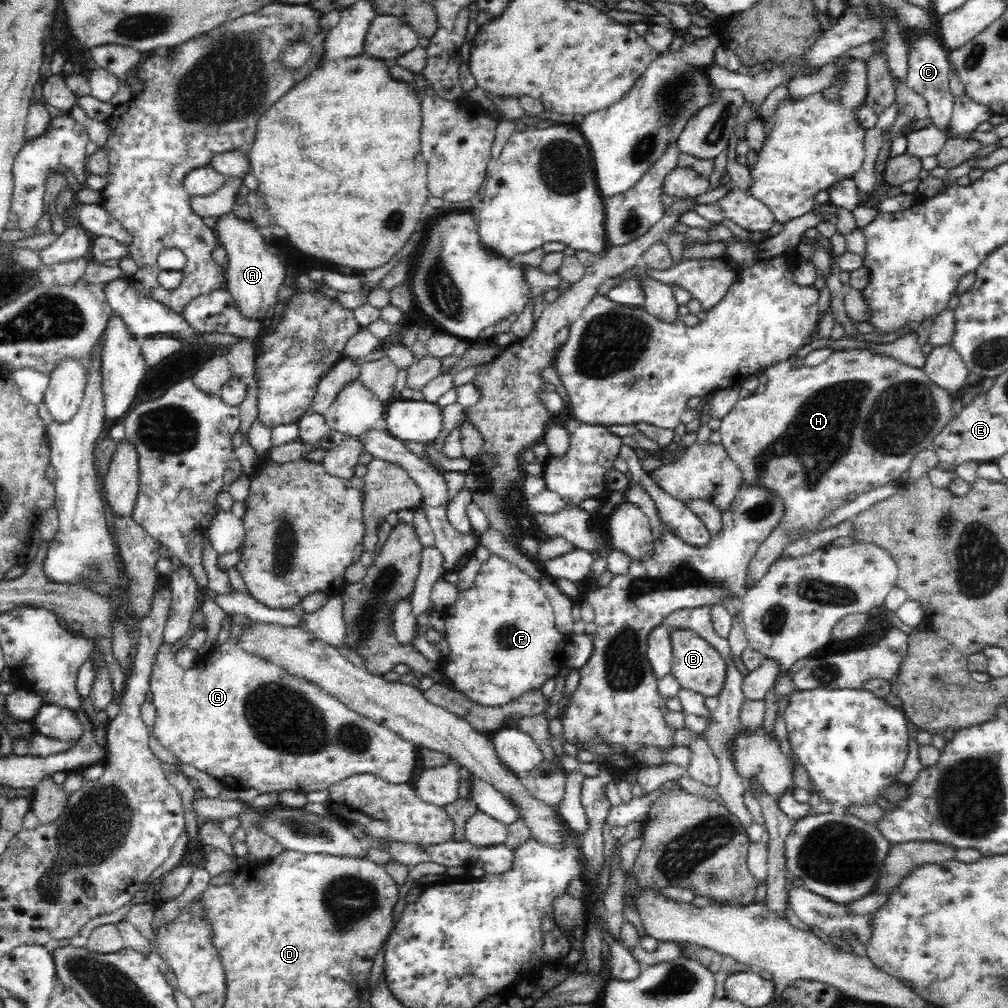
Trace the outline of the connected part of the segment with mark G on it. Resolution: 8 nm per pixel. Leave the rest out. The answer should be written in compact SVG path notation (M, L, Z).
M234 622L230 637L222 644L212 647L211 651L205 654L198 665L192 669L182 669L176 663L173 650L174 642L164 642L162 636L162 642L160 642L160 648L155 657L155 664L152 665L152 674L148 685L150 685L149 689L152 692L151 702L156 707L156 719L153 727L150 728L150 733L159 740L166 750L177 756L182 763L194 766L194 768L222 780L226 792L230 795L246 788L256 788L260 795L271 792L281 793L286 792L286 790L292 790L296 793L327 790L330 785L355 774L364 774L364 772L371 772L392 784L404 784L412 778L412 772L414 772L414 766L416 766L415 745L408 742L408 740L404 740L388 727L348 708L317 684L302 679L301 676L290 675L284 669L277 667L276 664L269 663L268 660L261 659L257 655L249 655L246 651L241 650L241 647L237 646L237 637L241 636L241 632L243 632L242 623Z

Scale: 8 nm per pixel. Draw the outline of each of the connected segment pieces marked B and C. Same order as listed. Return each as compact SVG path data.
M691 629L671 630L673 666L671 673L678 679L681 688L700 693L702 696L718 697L726 678L726 661L722 655L701 636Z
M924 31L908 32L907 41L911 46L911 52L908 55L907 78L904 80L904 84L925 98L933 124L936 125L936 128L944 130L950 124L950 116L955 101L949 87L951 68L948 51L941 45L937 37Z

